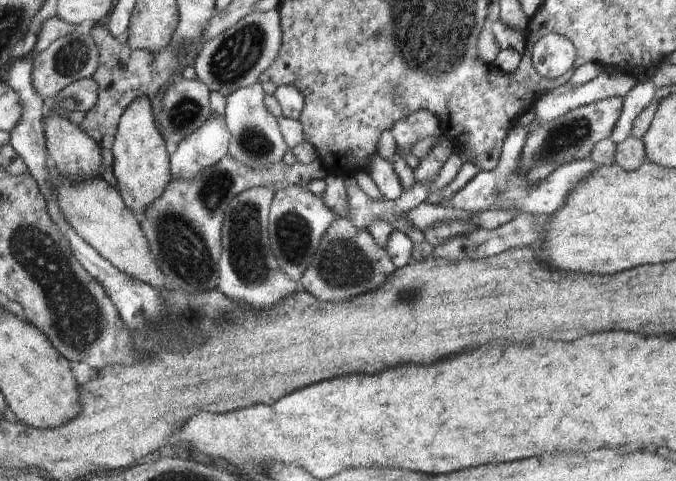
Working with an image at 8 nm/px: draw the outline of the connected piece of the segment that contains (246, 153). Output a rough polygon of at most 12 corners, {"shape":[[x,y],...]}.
{"shape":[[261,83],[226,98],[228,153],[246,168],[282,162],[288,144]]}

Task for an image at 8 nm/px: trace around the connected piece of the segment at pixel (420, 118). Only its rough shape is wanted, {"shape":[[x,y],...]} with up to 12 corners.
{"shape":[[428,110],[396,120],[396,144],[442,136],[440,120]]}

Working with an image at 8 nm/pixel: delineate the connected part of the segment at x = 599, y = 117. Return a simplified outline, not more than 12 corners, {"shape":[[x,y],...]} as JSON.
{"shape":[[622,97],[528,127],[518,172],[589,159],[612,134]]}

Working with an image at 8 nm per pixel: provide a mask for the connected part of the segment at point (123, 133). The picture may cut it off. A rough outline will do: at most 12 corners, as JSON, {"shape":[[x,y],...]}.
{"shape":[[149,98],[118,121],[112,172],[137,216],[172,180]]}

